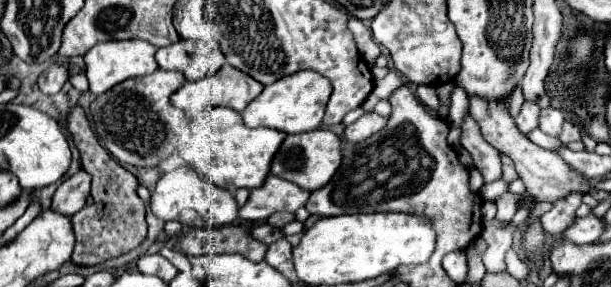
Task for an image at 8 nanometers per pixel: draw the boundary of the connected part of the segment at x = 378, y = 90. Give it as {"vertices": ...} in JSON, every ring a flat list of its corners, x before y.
{"vertices":[[389,73,385,79,381,79,375,89,373,89,373,95,377,95,379,99,389,99,399,87,403,85,403,79,397,75,397,73]]}

